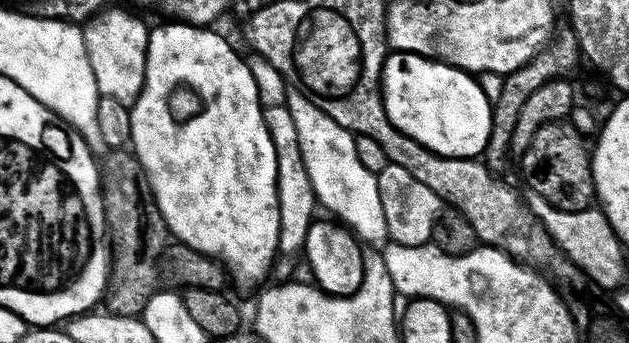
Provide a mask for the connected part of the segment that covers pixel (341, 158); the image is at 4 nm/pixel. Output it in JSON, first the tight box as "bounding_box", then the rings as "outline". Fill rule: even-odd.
{"bounding_box":[304,121,390,244],"outline":[[[316,121],[316,127],[312,127],[312,137],[304,141],[312,143],[310,147],[314,149],[316,163],[306,166],[308,175],[314,185],[314,194],[317,195],[319,204],[327,207],[334,216],[337,217],[345,226],[349,227],[363,244],[366,244],[370,237],[382,235],[384,231],[390,231],[388,217],[382,204],[382,195],[376,195],[378,181],[372,181],[374,171],[364,171],[356,163],[356,152],[360,147],[346,147],[356,138],[355,132],[349,126],[340,129],[340,121],[337,125],[326,123],[326,121]],[[334,145],[344,145],[344,147],[334,147]]]}

